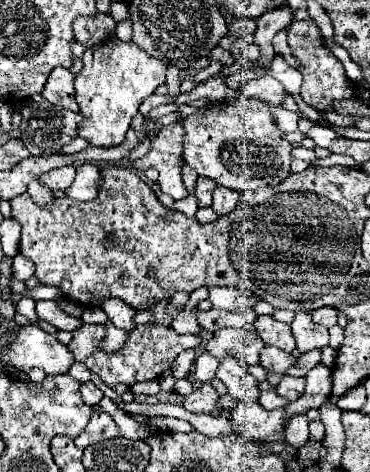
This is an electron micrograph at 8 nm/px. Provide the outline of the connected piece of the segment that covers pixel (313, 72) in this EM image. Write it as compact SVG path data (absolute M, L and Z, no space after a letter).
M294 20L292 28L288 32L288 46L292 48L292 54L296 56L296 60L302 62L302 68L300 68L300 72L304 76L304 82L300 88L302 100L316 110L330 112L334 100L354 98L354 88L344 72L342 62L332 52L328 52L320 40L322 40L322 36L320 36L320 30L316 28L314 20L306 20L306 22Z

